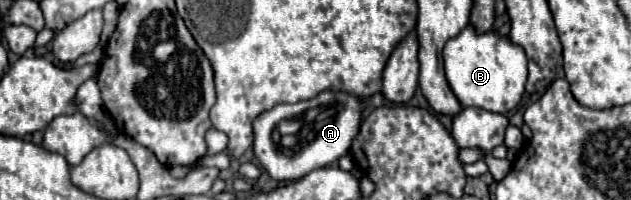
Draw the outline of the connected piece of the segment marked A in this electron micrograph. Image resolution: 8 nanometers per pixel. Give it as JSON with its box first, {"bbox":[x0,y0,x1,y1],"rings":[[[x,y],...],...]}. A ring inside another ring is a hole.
{"bbox":[253,90,363,182],"rings":[[[325,90],[311,100],[295,104],[277,104],[271,110],[261,112],[253,120],[253,154],[261,168],[279,182],[297,182],[317,168],[325,168],[347,156],[355,136],[359,134],[363,116],[363,100],[349,92]],[[295,120],[291,134],[279,128],[279,122]],[[283,144],[283,146],[281,146]]]}

